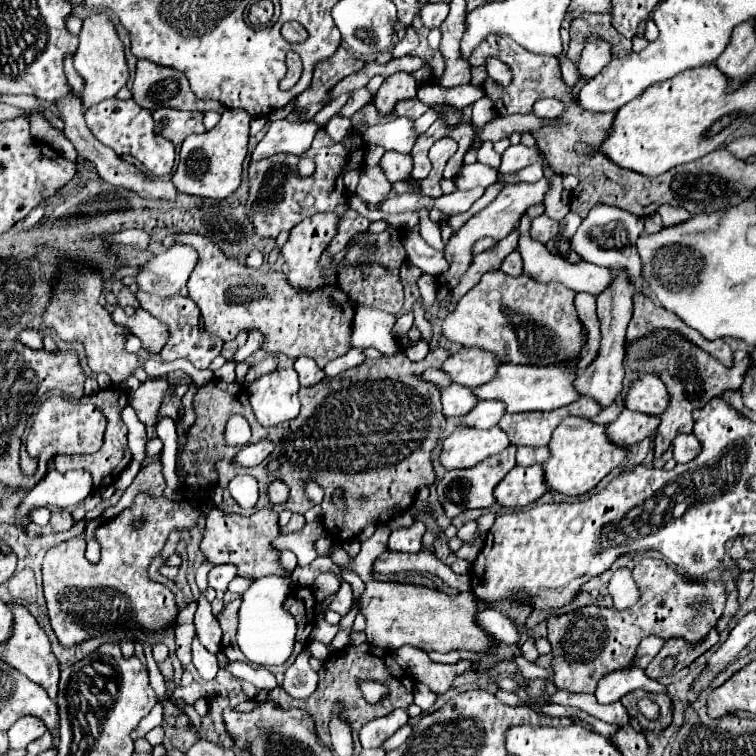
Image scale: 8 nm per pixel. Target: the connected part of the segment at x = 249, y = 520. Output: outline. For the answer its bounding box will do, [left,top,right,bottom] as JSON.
[201,506,283,576]

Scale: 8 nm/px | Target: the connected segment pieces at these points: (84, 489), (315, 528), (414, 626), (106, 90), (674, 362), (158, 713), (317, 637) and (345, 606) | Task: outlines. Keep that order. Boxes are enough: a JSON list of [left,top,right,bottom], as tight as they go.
[[15,470,91,528],[273,522,323,566],[330,524,491,652],[75,14,129,110],[625,332,751,458],[130,703,163,741],[309,620,339,644],[329,584,355,616]]

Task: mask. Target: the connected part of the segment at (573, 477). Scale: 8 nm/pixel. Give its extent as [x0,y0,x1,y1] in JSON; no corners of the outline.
[543,416,631,496]

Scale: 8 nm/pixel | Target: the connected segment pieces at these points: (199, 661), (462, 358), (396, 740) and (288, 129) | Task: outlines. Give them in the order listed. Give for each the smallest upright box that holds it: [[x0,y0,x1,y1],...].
[[192,635,217,681],[443,348,503,388],[382,724,411,751],[251,120,319,160]]

